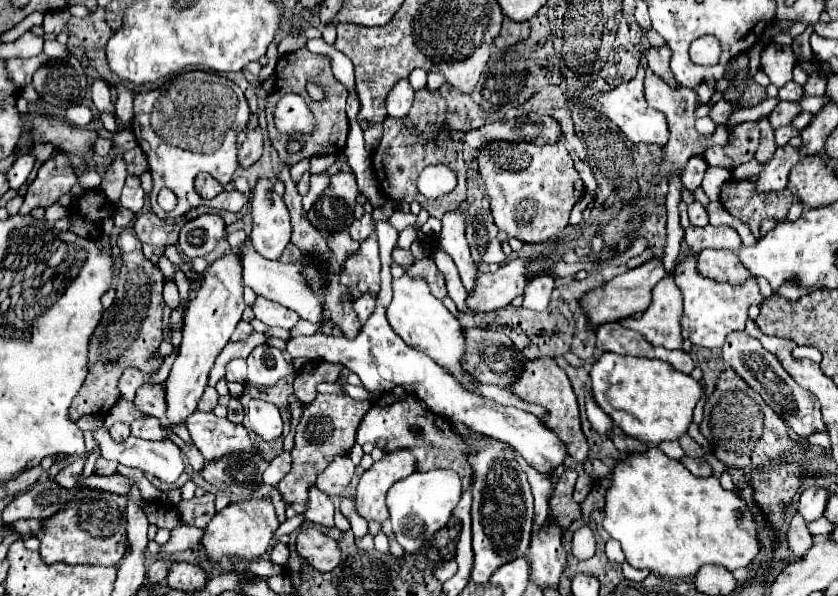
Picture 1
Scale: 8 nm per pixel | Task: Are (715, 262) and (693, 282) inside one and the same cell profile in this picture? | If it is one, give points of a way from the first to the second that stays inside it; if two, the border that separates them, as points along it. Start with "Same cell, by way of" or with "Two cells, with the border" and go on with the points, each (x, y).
Two cells, with the border (697, 255), (697, 269), (707, 279), (729, 282), (733, 285), (740, 285), (750, 280)

